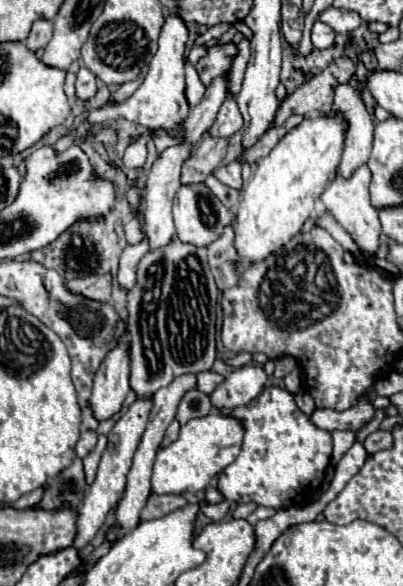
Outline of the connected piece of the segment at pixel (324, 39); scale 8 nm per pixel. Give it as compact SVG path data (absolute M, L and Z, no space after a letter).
M316 22L312 28L312 44L318 50L330 48L334 44L334 30L322 22Z

